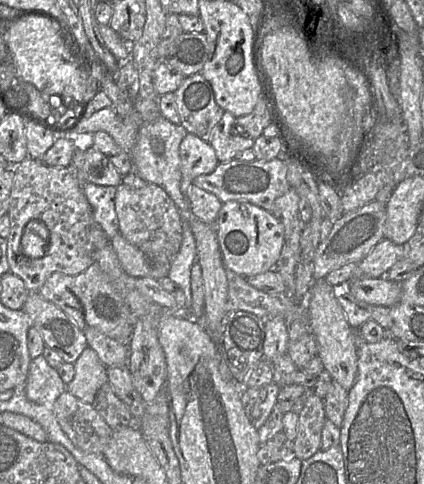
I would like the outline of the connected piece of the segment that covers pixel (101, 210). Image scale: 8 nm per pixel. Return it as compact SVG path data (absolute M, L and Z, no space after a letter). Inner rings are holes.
M93 183L82 184L94 220L105 232L109 241L119 232L119 221L115 210L115 186L100 186Z

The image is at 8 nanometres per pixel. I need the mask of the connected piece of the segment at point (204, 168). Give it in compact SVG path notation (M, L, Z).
M188 133L180 144L180 159L181 191L187 198L193 180L200 175L211 174L220 163L211 144L192 133Z

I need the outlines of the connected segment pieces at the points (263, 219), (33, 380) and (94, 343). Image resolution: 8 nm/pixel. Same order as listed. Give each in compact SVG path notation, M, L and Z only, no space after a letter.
M231 200L223 203L213 225L226 269L247 278L274 268L285 243L285 231L271 211L248 201Z
M41 355L31 361L26 379L26 397L29 401L53 409L58 397L67 390L58 371Z
M85 328L88 347L93 349L107 367L128 366L128 346L112 339L98 329Z

